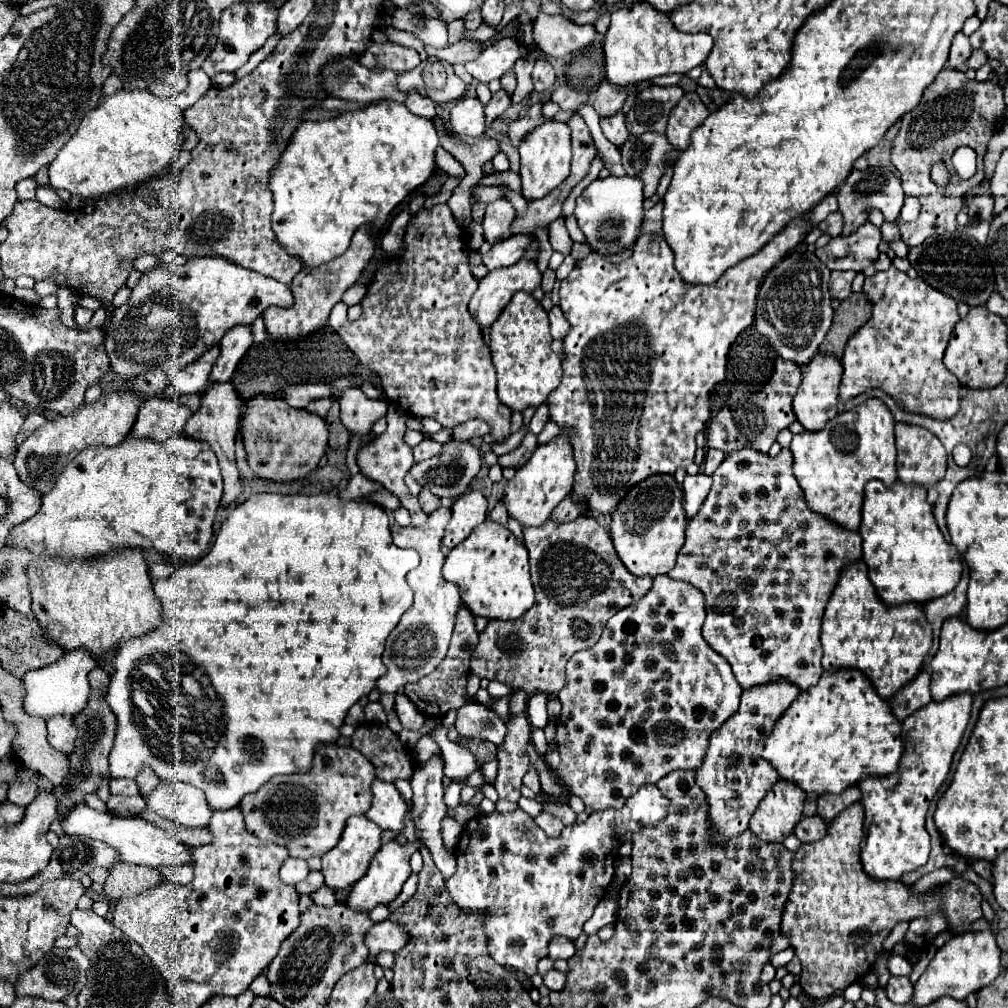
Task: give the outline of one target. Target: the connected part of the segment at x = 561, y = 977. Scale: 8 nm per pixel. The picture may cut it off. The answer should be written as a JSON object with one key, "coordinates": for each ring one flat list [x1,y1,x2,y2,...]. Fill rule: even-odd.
{"coordinates":[[551,970,551,972,547,972,547,974,543,976,543,982,545,982,545,986,547,986,549,990,561,992,561,990,565,988,565,974,561,974,559,970]]}

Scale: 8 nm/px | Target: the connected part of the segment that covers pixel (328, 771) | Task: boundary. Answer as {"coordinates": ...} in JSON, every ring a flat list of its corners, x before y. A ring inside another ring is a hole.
{"coordinates":[[323,746,313,758,313,768,307,774,293,774,293,776,275,776,261,788,261,792,245,796,241,800,239,810,245,816,245,824,251,834,255,834,261,840,269,840,275,844,281,844,289,850,291,856,295,858,311,858,311,856,323,856,331,848,337,846,347,818,355,814,365,814,371,806,373,792,371,792,371,782,375,780,375,768,373,764,363,758,361,752,357,752,351,746]]}

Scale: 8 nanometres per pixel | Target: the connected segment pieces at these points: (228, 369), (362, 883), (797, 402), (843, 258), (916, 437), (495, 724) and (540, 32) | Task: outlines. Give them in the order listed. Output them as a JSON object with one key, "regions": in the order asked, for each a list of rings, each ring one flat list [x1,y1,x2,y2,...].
{"regions":[[[233,328,233,332,227,332,225,340,221,340,219,344,219,358,209,374,209,384,221,384,231,380,239,360,243,358,251,342,253,342,251,328]],[[397,842,383,844,381,850,377,852,377,856,373,858,371,866,369,866,369,872,351,888,345,904,355,912,371,912,379,904,385,904,385,906,391,904,401,894,405,880,411,876,409,858,413,852,415,852,415,844,403,844,403,846]],[[817,354,809,362,809,368,803,368,803,380,793,398,793,412,797,416,797,422,801,422,807,432,819,432,831,418,837,416,839,382,841,382,841,362,829,354]],[[865,222,859,230,855,230,849,236,831,238,831,242,827,246,823,246,823,248,817,248,815,254,831,270,855,270,855,272,861,272,861,268,867,268,867,266,871,266,877,260,877,256,879,256,879,250,877,250,879,242,881,242,879,228,873,226,871,222]],[[907,424,895,426,897,476,903,484,935,486,945,478,947,454,943,444,931,432]],[[469,702,457,710,455,728,461,738,489,740,497,746,507,734,507,726,503,724,503,720,479,702]],[[539,12,533,24,533,34,535,34,535,46,543,54,551,58,567,58,583,50,595,38,597,32,591,24,579,26,565,20,561,14,553,16]]]}

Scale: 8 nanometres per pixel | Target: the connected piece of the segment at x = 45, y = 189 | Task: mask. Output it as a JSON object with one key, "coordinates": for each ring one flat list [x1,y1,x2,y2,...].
{"coordinates":[[39,186,37,190,37,200,43,204,43,206,51,206,51,208,61,208,63,202,59,200,57,192,51,188,51,186]]}

